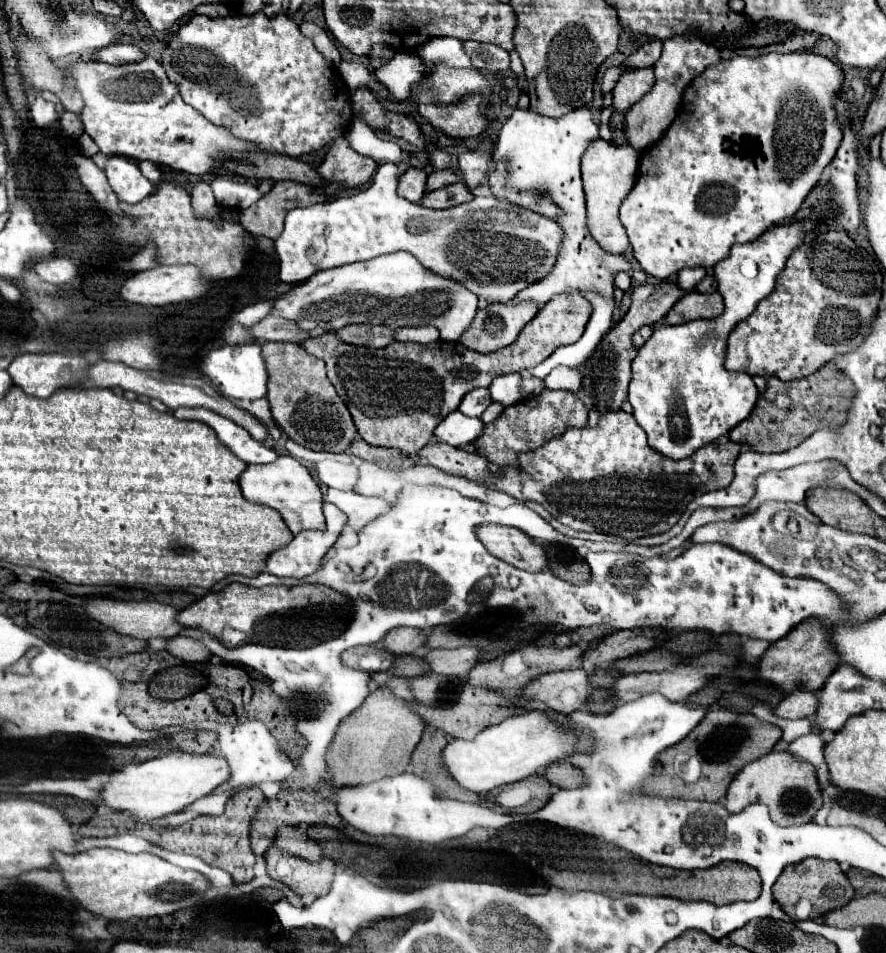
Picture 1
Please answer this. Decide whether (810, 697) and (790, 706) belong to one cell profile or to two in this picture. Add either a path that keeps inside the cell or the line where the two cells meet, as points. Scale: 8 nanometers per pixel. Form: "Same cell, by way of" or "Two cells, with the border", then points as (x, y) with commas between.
Same cell, by way of (800, 699)

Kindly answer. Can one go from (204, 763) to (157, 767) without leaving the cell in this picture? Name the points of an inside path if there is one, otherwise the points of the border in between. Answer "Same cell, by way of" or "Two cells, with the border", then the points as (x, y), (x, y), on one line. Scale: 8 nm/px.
Same cell, by way of (180, 768)

